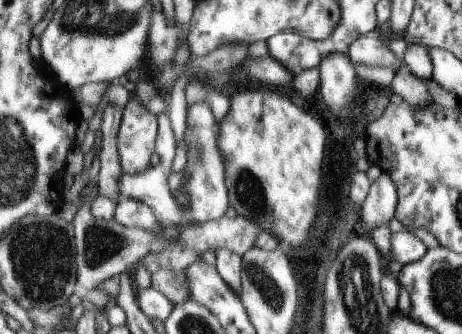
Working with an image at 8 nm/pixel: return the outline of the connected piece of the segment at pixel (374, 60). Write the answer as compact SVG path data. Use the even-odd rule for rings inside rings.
M380 28L353 42L347 55L353 60L354 64L364 64L364 66L372 66L372 68L393 68L396 73L395 76L400 73L400 68L402 68L403 60L390 50L390 47L382 38L382 29Z

